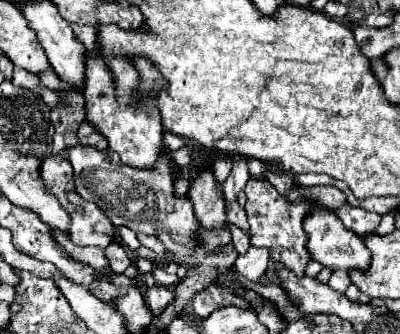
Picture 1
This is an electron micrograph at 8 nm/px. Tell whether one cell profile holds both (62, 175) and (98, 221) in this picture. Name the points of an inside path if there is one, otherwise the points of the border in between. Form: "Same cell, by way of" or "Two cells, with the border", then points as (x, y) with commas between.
Two cells, with the border (71, 215), (73, 213), (82, 212), (81, 207), (69, 201), (69, 193), (75, 192)

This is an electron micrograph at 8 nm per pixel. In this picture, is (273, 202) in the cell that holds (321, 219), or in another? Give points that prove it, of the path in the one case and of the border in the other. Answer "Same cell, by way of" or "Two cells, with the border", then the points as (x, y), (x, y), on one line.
Two cells, with the border (312, 203), (313, 208), (311, 209), (311, 214), (304, 220), (303, 223), (307, 241), (306, 248), (308, 249), (308, 252), (310, 252), (312, 259)

